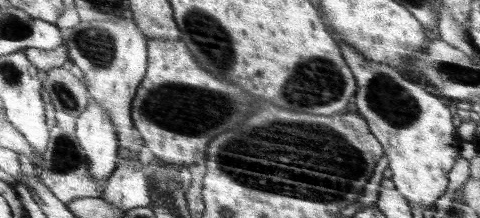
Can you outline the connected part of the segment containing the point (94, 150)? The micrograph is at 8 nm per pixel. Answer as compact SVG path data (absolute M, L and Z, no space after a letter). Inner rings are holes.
M92 99L87 111L79 118L76 135L86 149L91 173L99 181L107 182L118 168L122 148L113 115Z

